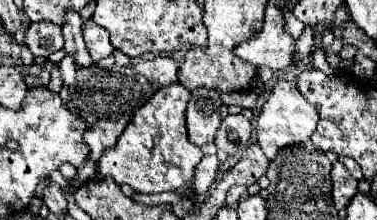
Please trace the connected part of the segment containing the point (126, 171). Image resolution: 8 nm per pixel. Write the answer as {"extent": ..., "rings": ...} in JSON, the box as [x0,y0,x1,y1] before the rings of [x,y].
{"extent":[97,85,203,199],"rings":[[[167,85],[159,89],[131,119],[119,137],[117,149],[109,149],[99,159],[97,171],[111,177],[115,183],[125,183],[139,193],[175,191],[181,197],[193,199],[193,175],[197,163],[203,159],[203,151],[191,145],[185,129],[185,105],[191,93],[181,85]]]}

